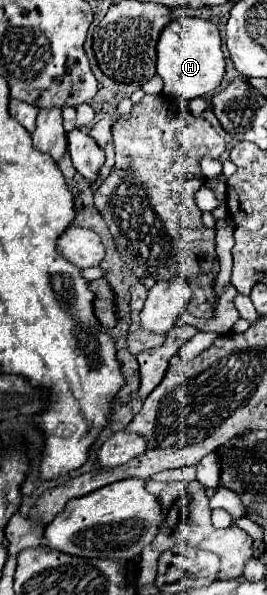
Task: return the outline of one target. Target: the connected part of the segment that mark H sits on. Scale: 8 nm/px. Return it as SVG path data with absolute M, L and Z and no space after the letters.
M176 17L172 19L160 33L156 51L158 63L156 71L164 79L164 93L176 95L180 99L194 99L202 97L216 89L216 85L224 77L224 53L220 49L220 31L212 21L198 19L198 17Z

